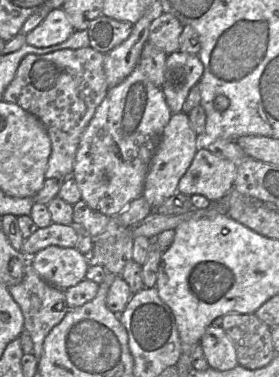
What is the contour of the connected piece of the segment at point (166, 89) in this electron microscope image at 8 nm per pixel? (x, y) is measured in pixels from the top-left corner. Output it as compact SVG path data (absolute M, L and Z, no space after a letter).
M180 50L167 56L161 90L172 113L182 112L191 88L200 82L204 66L199 56Z

